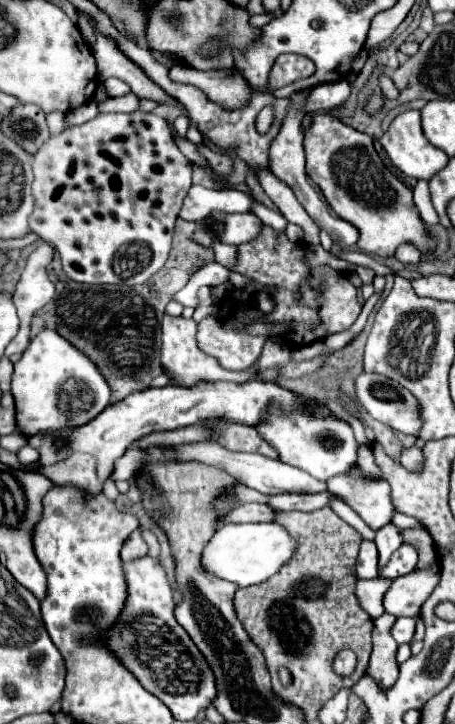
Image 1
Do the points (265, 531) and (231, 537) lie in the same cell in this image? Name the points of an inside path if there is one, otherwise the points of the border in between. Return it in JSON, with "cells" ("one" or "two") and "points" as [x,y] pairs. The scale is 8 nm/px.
{"cells":"one","points":[[248,534]]}

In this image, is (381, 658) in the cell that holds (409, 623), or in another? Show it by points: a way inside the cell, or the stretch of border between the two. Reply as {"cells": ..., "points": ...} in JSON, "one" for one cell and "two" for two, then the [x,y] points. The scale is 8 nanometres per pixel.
{"cells":"two","points":[[397,618],[394,628],[391,630],[391,632],[394,636],[394,639],[400,645]]}

